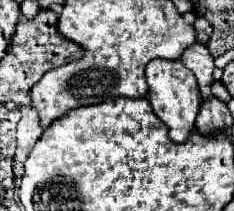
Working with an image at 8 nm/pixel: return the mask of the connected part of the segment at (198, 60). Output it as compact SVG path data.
M194 42L192 46L188 46L180 58L196 76L198 80L198 88L202 98L212 96L210 92L210 84L212 84L212 70L214 70L214 58L212 54L208 54L206 44L202 42Z

